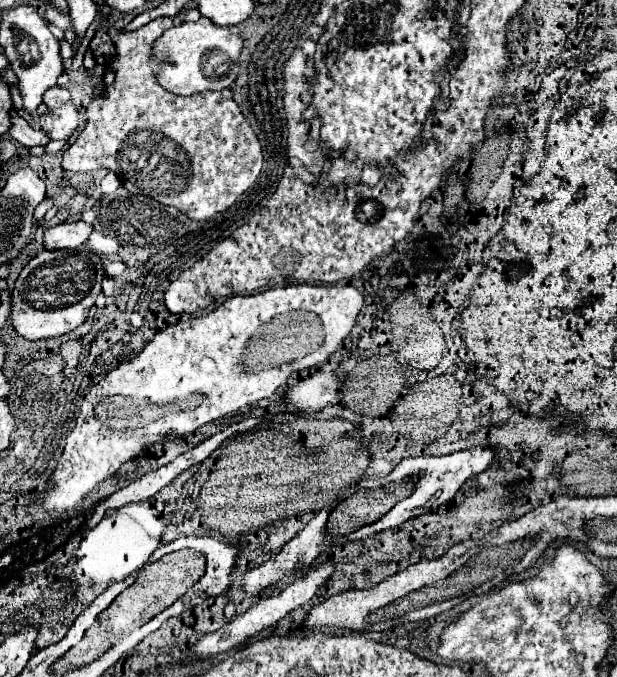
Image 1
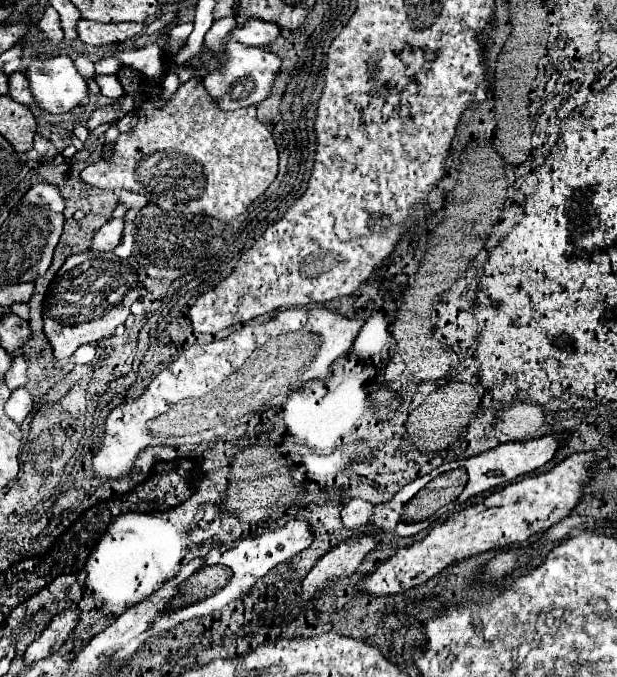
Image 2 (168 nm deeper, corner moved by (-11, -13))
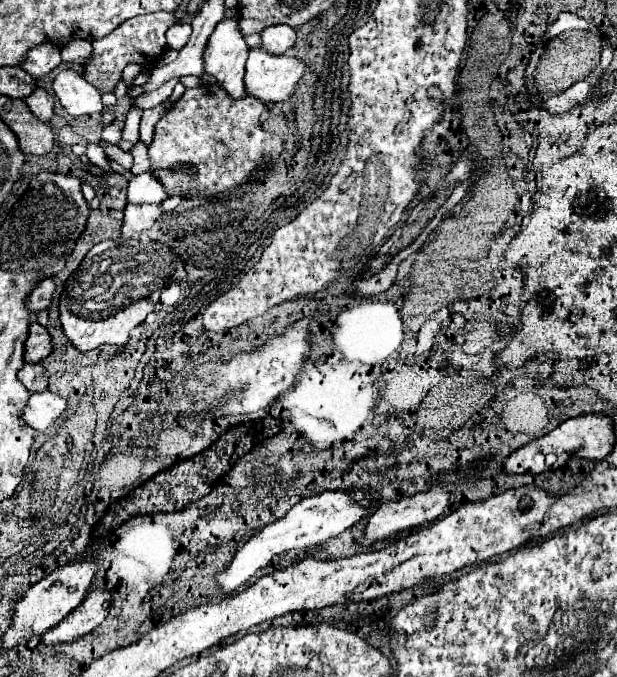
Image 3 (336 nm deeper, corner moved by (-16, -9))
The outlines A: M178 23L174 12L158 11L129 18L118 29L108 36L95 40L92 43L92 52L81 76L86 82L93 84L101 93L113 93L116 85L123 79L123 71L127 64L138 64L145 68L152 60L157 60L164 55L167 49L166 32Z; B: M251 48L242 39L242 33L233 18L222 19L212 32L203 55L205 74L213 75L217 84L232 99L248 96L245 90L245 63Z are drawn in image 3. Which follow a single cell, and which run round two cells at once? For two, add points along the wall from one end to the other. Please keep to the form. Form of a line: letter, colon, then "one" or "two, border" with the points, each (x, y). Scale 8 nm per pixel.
A: one
B: one

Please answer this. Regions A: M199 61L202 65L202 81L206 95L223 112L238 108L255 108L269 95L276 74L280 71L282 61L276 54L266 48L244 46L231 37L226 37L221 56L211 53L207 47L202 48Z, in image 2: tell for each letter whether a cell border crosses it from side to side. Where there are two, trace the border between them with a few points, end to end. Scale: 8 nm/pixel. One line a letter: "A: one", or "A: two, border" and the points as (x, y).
A: one

